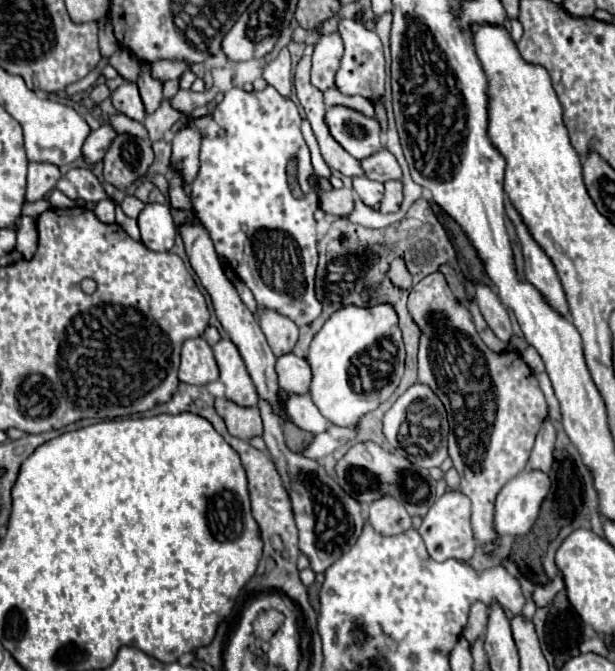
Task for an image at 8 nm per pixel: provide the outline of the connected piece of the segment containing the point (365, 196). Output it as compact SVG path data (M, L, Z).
M353 178L353 190L365 206L377 206L383 196L383 184L369 178Z

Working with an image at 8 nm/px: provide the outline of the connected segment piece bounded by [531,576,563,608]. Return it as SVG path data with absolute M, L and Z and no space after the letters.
M557 576L553 582L545 586L536 585L533 594L531 594L531 598L533 598L533 602L535 602L537 608L547 608L547 606L553 602L553 596L555 596L559 590L563 590L563 578L561 578L561 576Z

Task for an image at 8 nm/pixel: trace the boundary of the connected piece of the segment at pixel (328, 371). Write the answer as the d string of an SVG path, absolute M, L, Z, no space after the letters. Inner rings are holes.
M389 304L337 310L311 340L307 362L313 372L309 386L313 404L331 424L353 426L363 414L385 402L403 376L405 346L395 310Z

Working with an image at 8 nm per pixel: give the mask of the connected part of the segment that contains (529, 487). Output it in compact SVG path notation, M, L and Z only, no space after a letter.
M537 470L519 472L511 478L495 500L495 532L499 536L525 536L539 514L549 486L549 476Z

